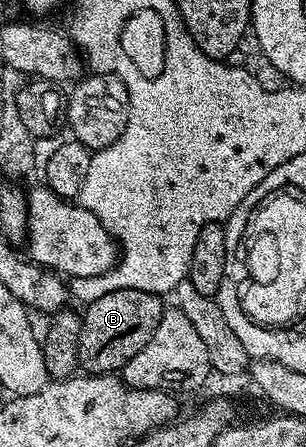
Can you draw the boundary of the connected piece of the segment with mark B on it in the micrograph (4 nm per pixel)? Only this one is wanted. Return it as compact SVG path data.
M118 289L87 304L82 311L79 366L89 375L123 372L130 357L142 353L142 345L146 345L146 341L154 337L154 329L158 329L158 321L162 321L164 310L166 303L161 296L144 293L142 289Z

